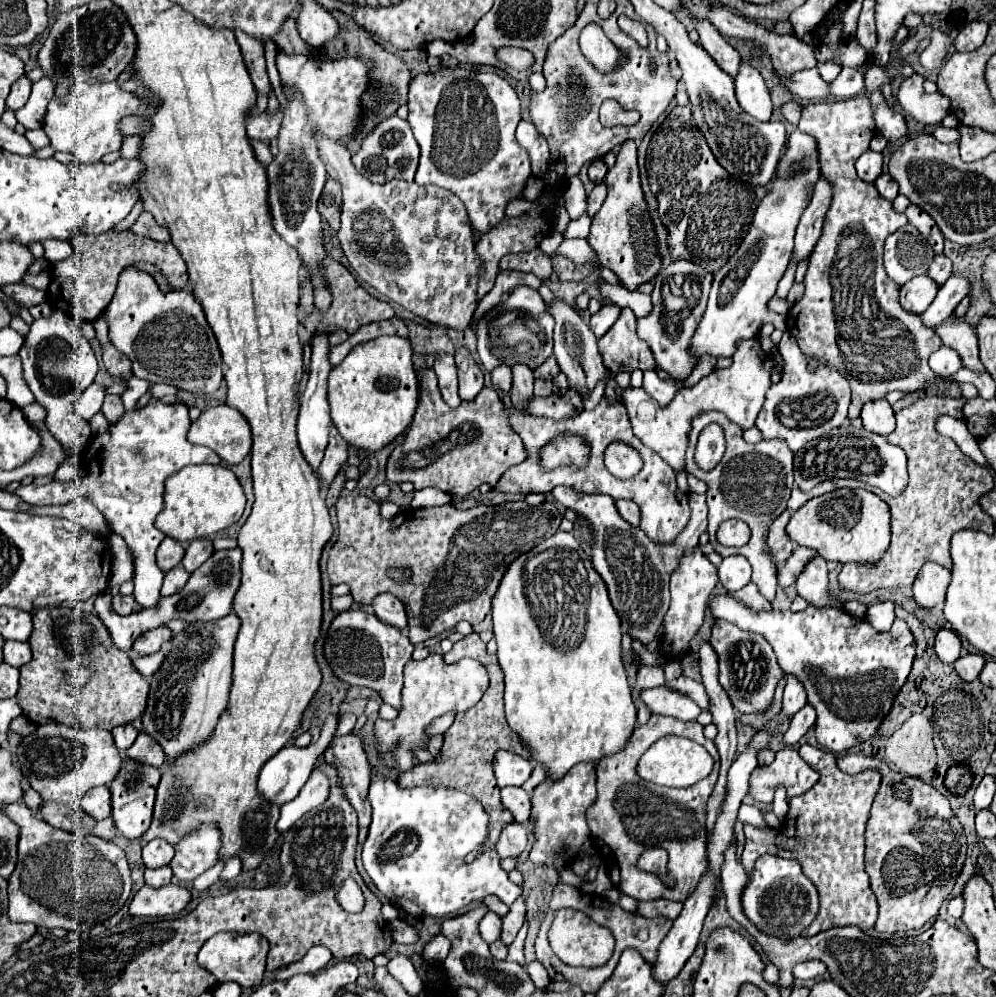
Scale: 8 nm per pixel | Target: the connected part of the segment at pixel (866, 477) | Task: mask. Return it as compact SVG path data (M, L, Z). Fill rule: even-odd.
M852 425L836 427L830 431L830 435L822 435L822 439L814 439L794 453L794 481L800 491L806 493L826 479L842 477L880 487L888 495L900 495L908 483L906 453L900 447L888 443L884 437L866 429L856 429Z

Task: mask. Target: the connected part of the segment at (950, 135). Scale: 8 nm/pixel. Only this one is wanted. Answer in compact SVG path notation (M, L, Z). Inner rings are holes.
M936 127L932 135L938 141L944 141L944 143L952 143L952 141L958 141L960 139L960 131L958 129L946 129L946 127Z

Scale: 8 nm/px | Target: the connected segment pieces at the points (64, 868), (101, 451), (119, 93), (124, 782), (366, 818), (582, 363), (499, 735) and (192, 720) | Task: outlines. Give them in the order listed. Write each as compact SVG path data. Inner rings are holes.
M24 803L2 805L2 811L20 827L18 863L8 879L10 921L84 933L110 919L128 901L132 877L126 855L116 843L50 827Z
M134 375L126 377L124 382L126 391L122 393L122 401L126 413L118 423L110 425L104 435L94 437L94 443L90 445L90 449L94 449L94 459L90 457L88 475L72 483L48 483L40 487L30 483L19 486L14 493L32 505L64 505L74 501L78 495L90 497L110 521L112 531L126 539L126 545L134 555L134 599L142 607L156 607L164 579L164 573L156 565L156 549L162 543L164 533L154 527L154 519L164 505L164 481L186 465L218 465L222 459L212 449L192 445L186 439L190 429L186 405L168 405L152 399L144 409L136 411L136 403L146 393L148 383Z
M116 81L112 83L74 83L64 97L54 97L48 103L42 129L46 131L50 145L56 151L70 151L80 163L100 161L106 153L122 147L124 135L120 133L120 119L128 115L144 115L148 111L148 99L140 99L136 93L122 91Z
M124 761L118 777L110 783L112 791L112 819L116 823L116 829L128 837L128 839L140 839L152 821L152 807L156 797L156 785L160 781L160 769L142 765L136 761Z
M356 735L332 739L328 749L324 751L324 759L338 767L338 775L342 779L346 795L358 813L358 845L362 845L366 841L370 825L370 803L366 801L370 785L370 765L366 753L362 751L362 743Z
M556 299L552 305L550 305L550 313L554 315L556 319L556 329L554 329L554 355L558 359L558 365L562 369L562 373L568 377L568 383L570 387L574 387L582 399L586 399L590 395L590 391L596 387L598 381L606 381L606 389L604 389L604 397L614 403L614 401L620 401L622 399L622 389L618 387L618 383L614 381L612 373L608 373L608 369L604 367L602 363L602 353L598 351L598 345L596 345L596 337L594 333L590 331L590 327L582 321L582 317L578 315L576 309L572 309L570 305L566 305L564 301Z
M472 633L464 639L460 639L458 643L454 643L452 651L444 655L444 659L462 659L462 657L472 657L478 659L482 665L486 665L488 675L490 675L490 687L484 693L484 697L480 699L480 703L472 709L468 709L466 713L458 713L452 727L444 733L444 745L440 755L434 761L428 763L418 763L414 769L400 773L398 775L398 785L400 787L418 787L418 785L434 785L434 787L452 787L452 789L460 789L468 795L474 795L484 809L490 813L490 823L488 823L488 843L496 845L498 835L502 831L504 825L512 823L514 817L510 815L510 811L502 805L500 795L498 795L498 785L496 785L496 777L492 771L492 759L494 753L498 749L506 749L518 755L528 755L528 751L524 749L524 745L520 743L518 735L514 731L510 731L506 717L504 717L504 675L502 669L498 665L496 655L490 655L486 651L486 643L478 637L478 633Z
M230 613L210 623L188 623L186 631L172 635L166 643L162 667L148 679L150 695L142 713L144 731L156 739L168 759L178 759L188 749L204 743L226 709L232 683L232 651L240 619ZM214 625L214 627L212 627Z

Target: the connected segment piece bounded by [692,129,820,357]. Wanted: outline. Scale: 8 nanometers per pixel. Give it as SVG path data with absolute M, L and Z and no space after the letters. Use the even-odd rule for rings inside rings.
M794 129L786 141L786 151L778 161L772 187L768 195L758 203L744 241L728 259L728 263L718 273L714 273L708 307L692 339L692 351L696 357L702 353L710 353L714 357L730 357L736 351L736 341L754 337L764 323L772 323L776 329L786 331L786 317L768 311L766 303L776 293L776 285L788 267L798 221L802 211L808 207L808 201L812 199L812 191L818 179L820 167L814 137Z

